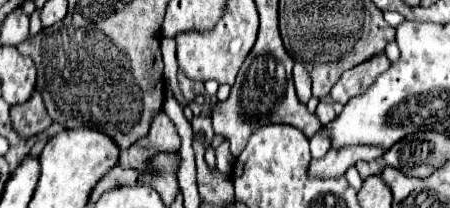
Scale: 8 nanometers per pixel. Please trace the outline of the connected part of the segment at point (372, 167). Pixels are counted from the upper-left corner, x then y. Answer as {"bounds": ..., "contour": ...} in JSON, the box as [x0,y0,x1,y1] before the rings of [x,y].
{"bounds":[355,162,381,178],"contour":[[[357,162],[355,166],[357,166],[361,178],[369,178],[369,176],[373,176],[373,174],[377,174],[381,170],[381,166],[377,162]]]}

